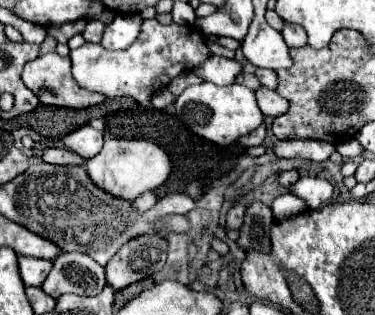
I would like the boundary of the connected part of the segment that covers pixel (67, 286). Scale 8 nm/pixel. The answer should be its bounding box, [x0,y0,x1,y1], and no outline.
[42,253,106,299]

